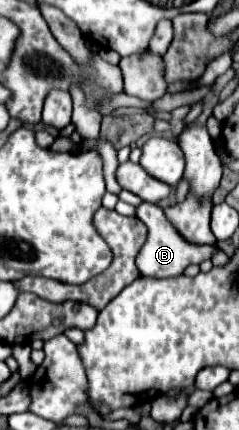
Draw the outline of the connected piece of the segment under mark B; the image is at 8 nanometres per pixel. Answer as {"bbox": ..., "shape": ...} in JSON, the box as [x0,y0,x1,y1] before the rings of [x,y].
{"bbox":[137,202,217,278],"shape":[[[143,202],[141,206],[137,206],[137,216],[141,218],[141,222],[145,222],[149,234],[147,234],[147,242],[143,244],[139,256],[137,256],[137,268],[141,270],[141,276],[149,276],[149,278],[173,278],[183,274],[183,270],[189,264],[201,264],[203,260],[211,260],[213,254],[217,252],[217,246],[193,246],[191,242],[187,242],[185,238],[181,238],[179,230],[175,230],[175,226],[171,226],[171,222],[167,220],[167,216],[163,214],[163,208],[159,208],[157,204],[147,204]]]}

